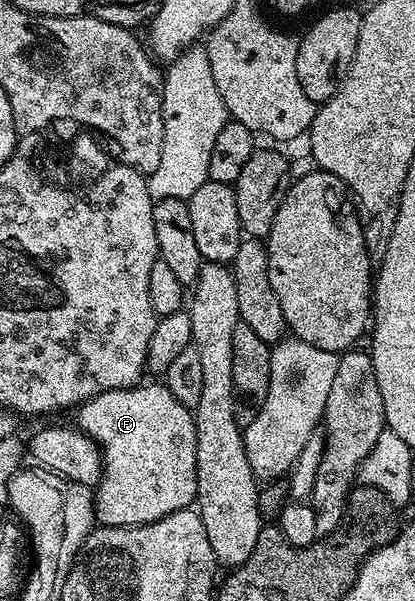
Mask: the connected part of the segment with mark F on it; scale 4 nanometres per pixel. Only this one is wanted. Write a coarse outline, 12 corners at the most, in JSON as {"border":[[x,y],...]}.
{"border":[[145,381],[75,411],[101,448],[95,519],[192,508],[193,411]]}

